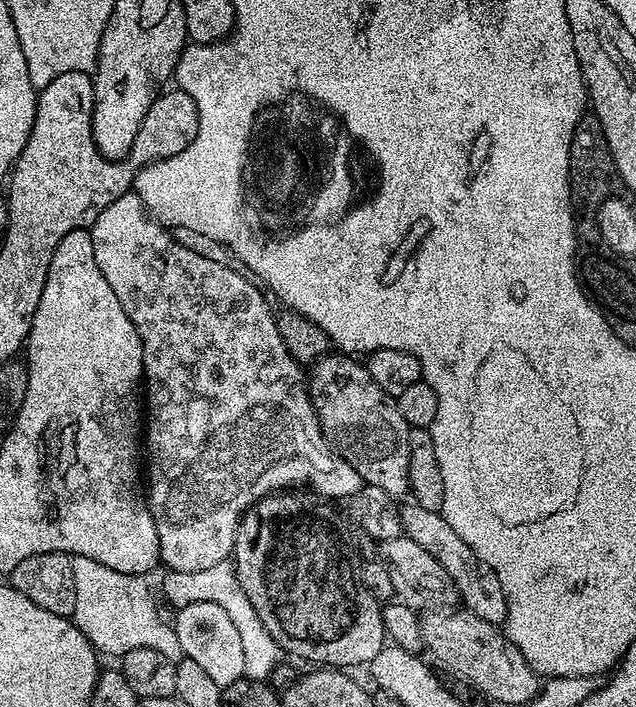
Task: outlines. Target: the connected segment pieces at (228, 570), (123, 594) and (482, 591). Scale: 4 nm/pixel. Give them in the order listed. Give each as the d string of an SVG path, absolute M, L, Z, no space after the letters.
M223 560L218 562L218 566L210 566L207 570L169 571L167 575L168 577L164 580L164 596L170 603L176 604L177 609L190 606L190 602L218 602L218 606L222 606L222 610L226 610L226 614L230 614L234 627L238 629L238 634L242 637L245 677L250 680L267 681L273 675L275 667L281 663L282 650L262 626L262 622L258 618L258 610L254 610L250 598L246 598L246 590L242 590L242 586L238 582L235 567L228 560Z
M73 556L72 565L74 614L70 619L78 630L82 630L97 653L109 652L120 658L130 650L149 648L175 661L184 656L176 629L160 617L160 608L144 576L118 574L118 570L110 570L110 566L102 566L102 562L94 562L94 558L85 556Z
M408 502L408 505L400 508L400 521L404 527L403 535L418 542L422 550L434 554L446 574L450 574L459 603L478 618L497 626L503 625L508 616L508 607L502 594L502 582L498 582L498 574L494 574L494 570L486 566L486 562L482 562L478 554L474 554L474 550L470 550L470 546L462 542L462 538L458 538L458 534L454 534L450 522L446 522L442 513L426 510L426 506L418 506L415 502Z

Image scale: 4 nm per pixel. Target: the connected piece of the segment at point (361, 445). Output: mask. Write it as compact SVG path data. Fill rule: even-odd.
M325 354L316 360L306 376L308 397L312 400L325 440L342 458L346 458L346 462L350 462L350 466L354 466L354 470L358 470L364 484L378 486L394 498L407 497L409 495L408 467L410 466L409 426L406 418L402 418L402 410L398 410L396 397L386 394L386 390L382 390L382 386L378 386L378 382L370 378L367 367L361 361L360 364L356 361L359 359L348 354L332 355Z

